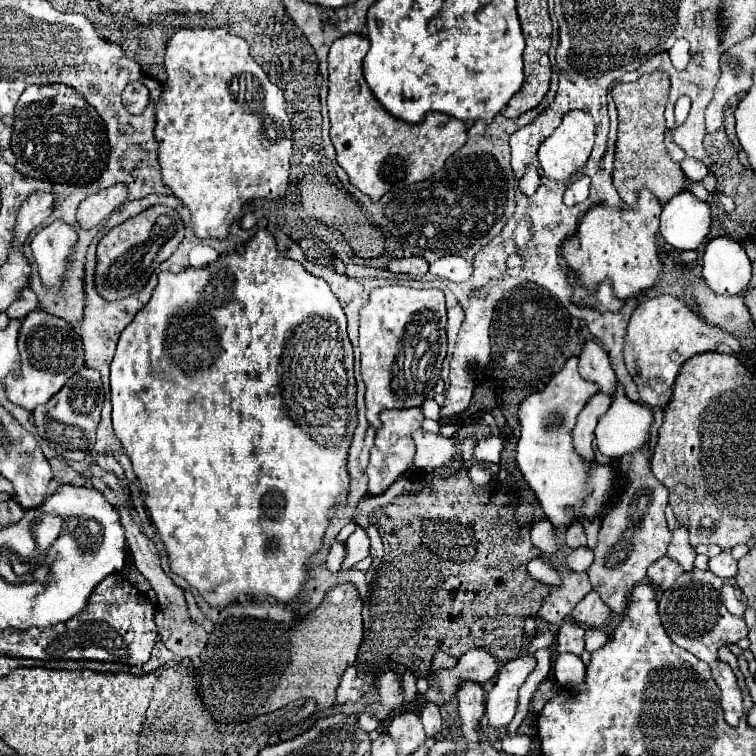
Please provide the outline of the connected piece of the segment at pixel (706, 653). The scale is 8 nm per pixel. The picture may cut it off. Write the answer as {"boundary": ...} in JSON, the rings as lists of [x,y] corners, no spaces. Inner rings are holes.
{"boundary":[[[693,569],[691,573],[683,573],[681,577],[675,579],[675,583],[669,589],[661,591],[659,617],[661,617],[663,627],[673,643],[677,643],[679,647],[687,649],[695,657],[709,663],[713,677],[721,689],[721,703],[725,709],[725,721],[731,727],[737,727],[741,717],[743,717],[741,689],[737,685],[737,677],[733,675],[731,667],[727,663],[719,661],[717,649],[723,645],[729,645],[729,643],[737,643],[739,639],[747,637],[747,625],[745,625],[741,611],[737,611],[737,613],[727,611],[723,597],[721,597],[723,585],[733,585],[733,579],[731,581],[719,579],[711,571],[701,571],[701,569]]]}

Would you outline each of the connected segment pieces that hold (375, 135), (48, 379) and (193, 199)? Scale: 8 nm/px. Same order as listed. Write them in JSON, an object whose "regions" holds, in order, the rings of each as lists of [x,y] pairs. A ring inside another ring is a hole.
{"regions":[[[[349,33],[337,39],[329,51],[329,119],[331,143],[337,151],[337,161],[349,175],[349,181],[373,201],[379,201],[387,191],[403,185],[429,179],[445,161],[465,145],[467,127],[463,121],[445,113],[427,113],[421,125],[411,125],[395,119],[375,99],[363,77],[363,57],[369,51],[369,39]]],[[[31,311],[19,333],[19,353],[21,353],[21,377],[9,375],[5,379],[7,399],[27,411],[37,405],[47,403],[53,395],[61,391],[65,381],[83,365],[83,343],[81,337],[63,319],[53,317],[45,311]]],[[[181,29],[177,31],[167,47],[165,53],[165,69],[167,69],[167,83],[163,87],[163,97],[157,103],[157,127],[155,127],[155,139],[159,143],[159,161],[163,167],[163,183],[173,189],[173,195],[183,201],[183,205],[191,211],[191,227],[193,233],[201,239],[227,239],[231,223],[243,215],[243,205],[255,201],[255,199],[265,199],[265,201],[275,201],[283,199],[289,189],[289,177],[291,177],[291,157],[293,157],[293,123],[287,115],[287,105],[283,91],[271,83],[269,75],[263,71],[263,67],[251,57],[251,51],[247,43],[237,37],[227,33],[225,29]]]]}

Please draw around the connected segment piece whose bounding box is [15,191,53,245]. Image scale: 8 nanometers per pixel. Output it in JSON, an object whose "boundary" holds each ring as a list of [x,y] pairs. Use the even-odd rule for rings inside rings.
{"boundary":[[[37,191],[33,195],[29,195],[19,211],[17,217],[17,225],[15,225],[15,243],[21,245],[29,231],[35,229],[37,225],[41,225],[53,211],[53,195],[51,193],[43,193]]]}

